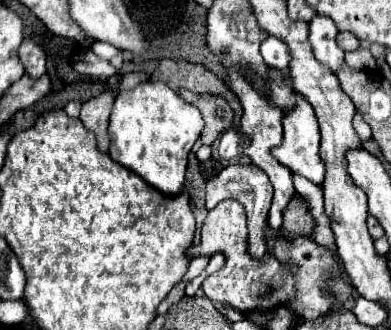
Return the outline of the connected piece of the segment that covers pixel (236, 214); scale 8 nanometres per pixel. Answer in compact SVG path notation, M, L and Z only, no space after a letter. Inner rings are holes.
M226 200L210 210L200 230L200 242L192 242L192 246L186 248L188 258L210 256L214 252L222 252L226 256L226 264L204 282L204 292L210 300L228 304L242 312L256 308L270 310L294 300L294 278L288 266L280 264L272 254L264 254L262 260L250 258L246 250L246 212L240 202Z

